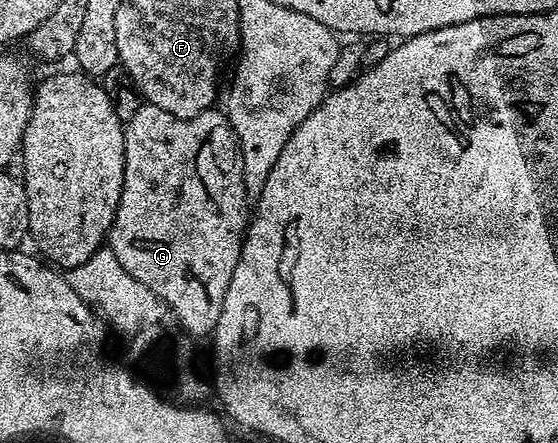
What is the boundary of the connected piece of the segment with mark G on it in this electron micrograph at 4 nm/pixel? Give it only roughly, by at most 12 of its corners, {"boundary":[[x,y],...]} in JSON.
{"boundary":[[142,103],[107,248],[193,339],[251,217],[211,108]]}

